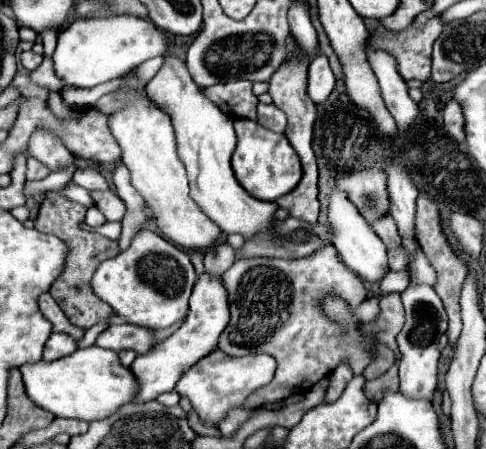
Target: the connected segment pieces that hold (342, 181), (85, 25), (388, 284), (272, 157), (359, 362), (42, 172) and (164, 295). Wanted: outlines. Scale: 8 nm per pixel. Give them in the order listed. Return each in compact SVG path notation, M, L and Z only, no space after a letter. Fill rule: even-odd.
M364 169L344 175L336 183L356 203L358 211L370 223L388 211L388 191L384 191L384 171Z
M116 15L102 19L76 19L58 33L54 51L54 71L64 87L90 89L100 83L124 77L150 57L164 55L168 41L160 29L134 15Z
M406 270L400 272L389 271L381 281L380 290L383 294L394 291L401 293L408 287L409 282L410 278Z
M236 119L234 129L238 135L238 147L232 155L232 169L238 183L252 197L260 201L276 201L280 195L286 195L298 185L302 179L302 165L286 135L272 133L250 119Z
M322 245L310 257L290 261L260 257L238 259L224 273L224 285L228 287L232 317L220 335L220 349L232 357L268 353L278 363L276 379L252 393L248 403L244 403L246 409L276 403L294 393L306 393L346 359L356 375L372 363L368 351L356 347L360 335L356 331L344 331L322 313L320 295L330 291L340 295L352 307L358 307L368 295L362 279L340 261L332 245Z
M28 157L28 171L26 171L26 179L28 179L28 181L44 179L48 173L50 173L50 169L48 169L44 163L40 163L40 161L34 159L34 157Z
M140 231L130 247L98 265L92 277L94 293L126 323L146 329L166 329L188 313L188 297L196 281L194 267L184 249L168 243L154 231Z

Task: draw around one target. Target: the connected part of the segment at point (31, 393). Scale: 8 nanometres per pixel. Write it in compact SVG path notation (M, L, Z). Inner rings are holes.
M102 347L78 349L72 355L52 361L52 363L32 363L20 367L28 397L52 411L56 417L66 419L82 419L82 421L98 421L114 415L122 405L128 405L138 395L138 379L134 373L124 367L116 355L116 351L108 351Z

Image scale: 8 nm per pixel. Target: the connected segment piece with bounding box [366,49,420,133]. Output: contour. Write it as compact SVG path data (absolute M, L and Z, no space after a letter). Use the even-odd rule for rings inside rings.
M366 49L366 55L370 59L372 71L378 77L382 97L384 97L384 103L386 103L388 111L396 119L398 129L402 133L406 133L406 129L418 119L420 111L418 111L418 105L410 99L408 87L396 71L396 61L392 59L392 55L388 55L384 51Z

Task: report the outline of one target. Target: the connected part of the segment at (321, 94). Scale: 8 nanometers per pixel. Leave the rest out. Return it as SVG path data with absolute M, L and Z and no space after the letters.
M314 57L308 65L308 97L314 103L324 103L332 93L334 83L336 77L330 71L328 57Z

